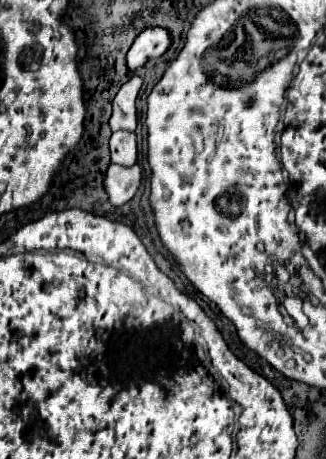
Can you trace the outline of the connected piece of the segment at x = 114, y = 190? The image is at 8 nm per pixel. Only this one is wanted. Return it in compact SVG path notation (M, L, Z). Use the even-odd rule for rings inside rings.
M110 164L106 178L104 178L106 192L114 206L126 204L136 194L140 182L142 182L142 168L138 164L134 166Z

